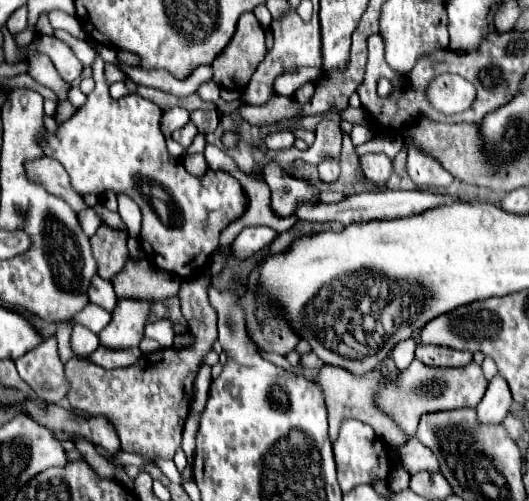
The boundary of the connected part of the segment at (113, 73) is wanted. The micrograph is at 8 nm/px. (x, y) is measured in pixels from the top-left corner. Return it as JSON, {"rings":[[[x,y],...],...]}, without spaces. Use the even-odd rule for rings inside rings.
{"rings":[[[113,64],[105,65],[105,79],[108,79],[108,83],[116,83],[116,81],[124,81],[126,79],[126,73]]]}

